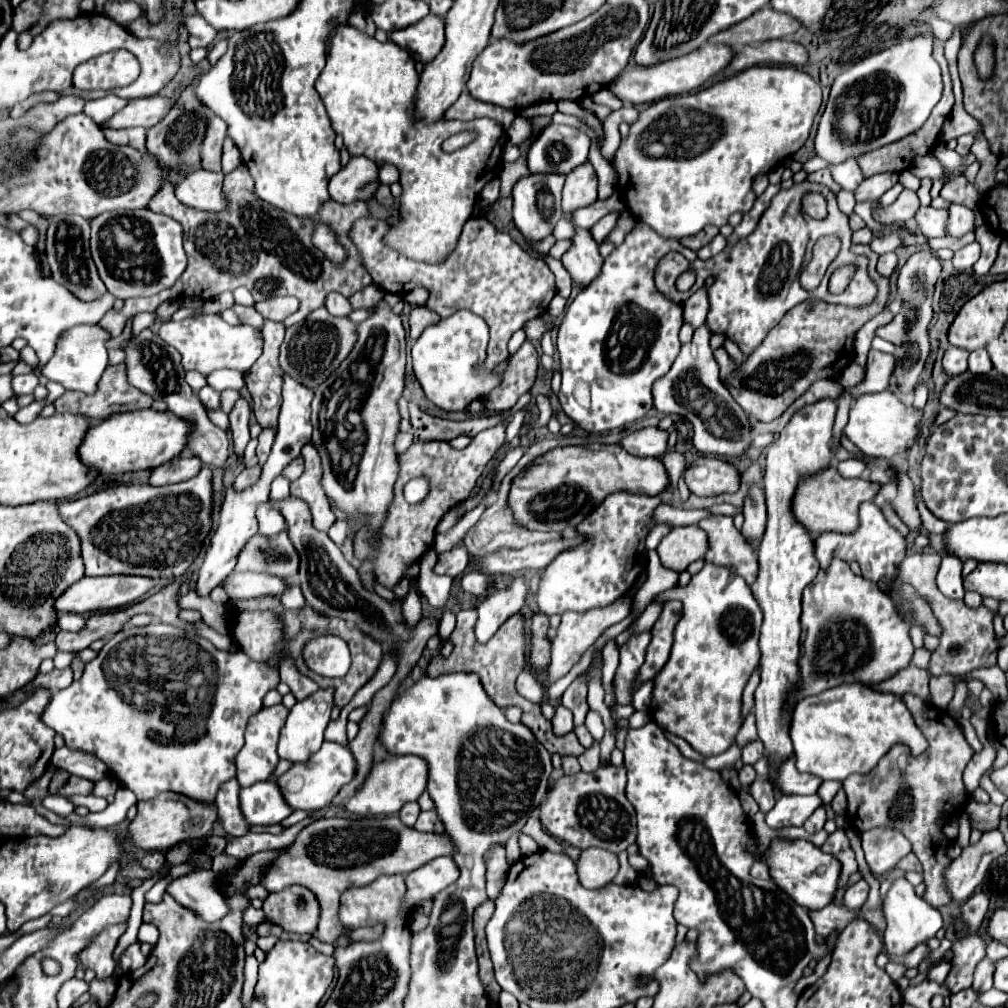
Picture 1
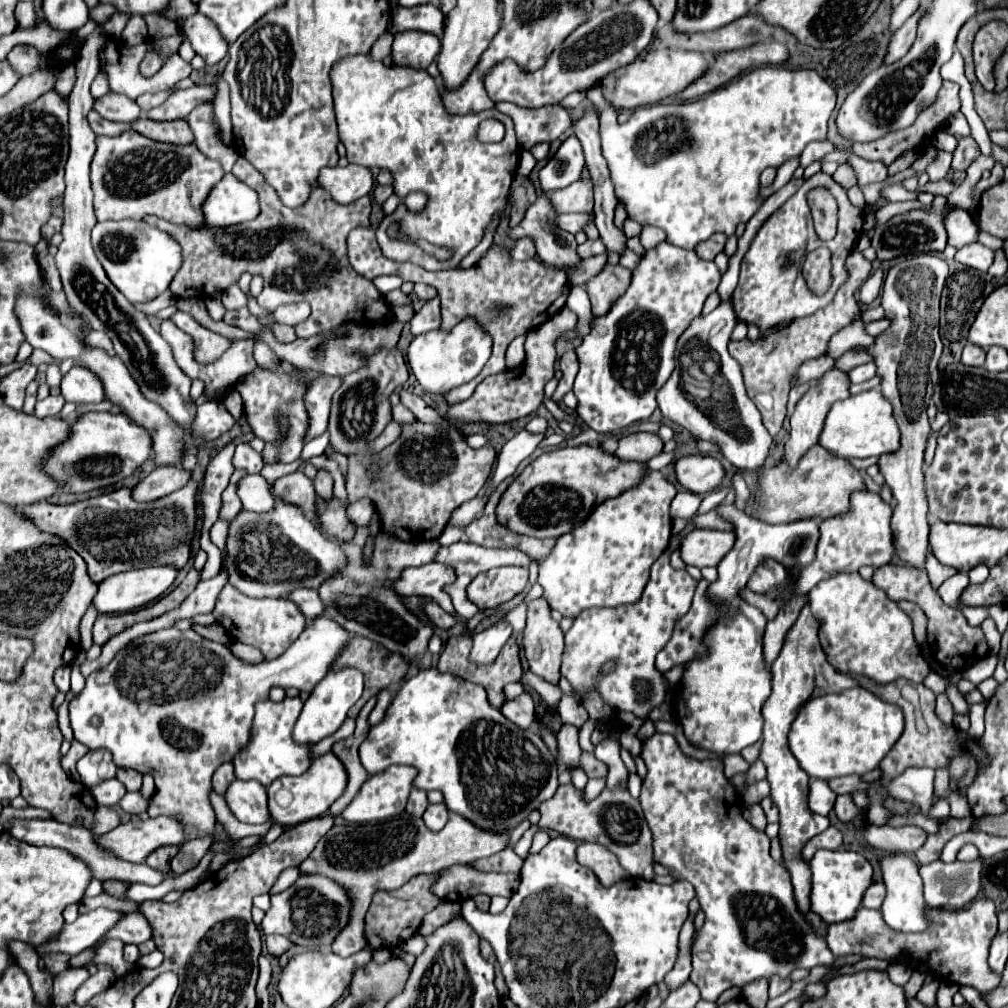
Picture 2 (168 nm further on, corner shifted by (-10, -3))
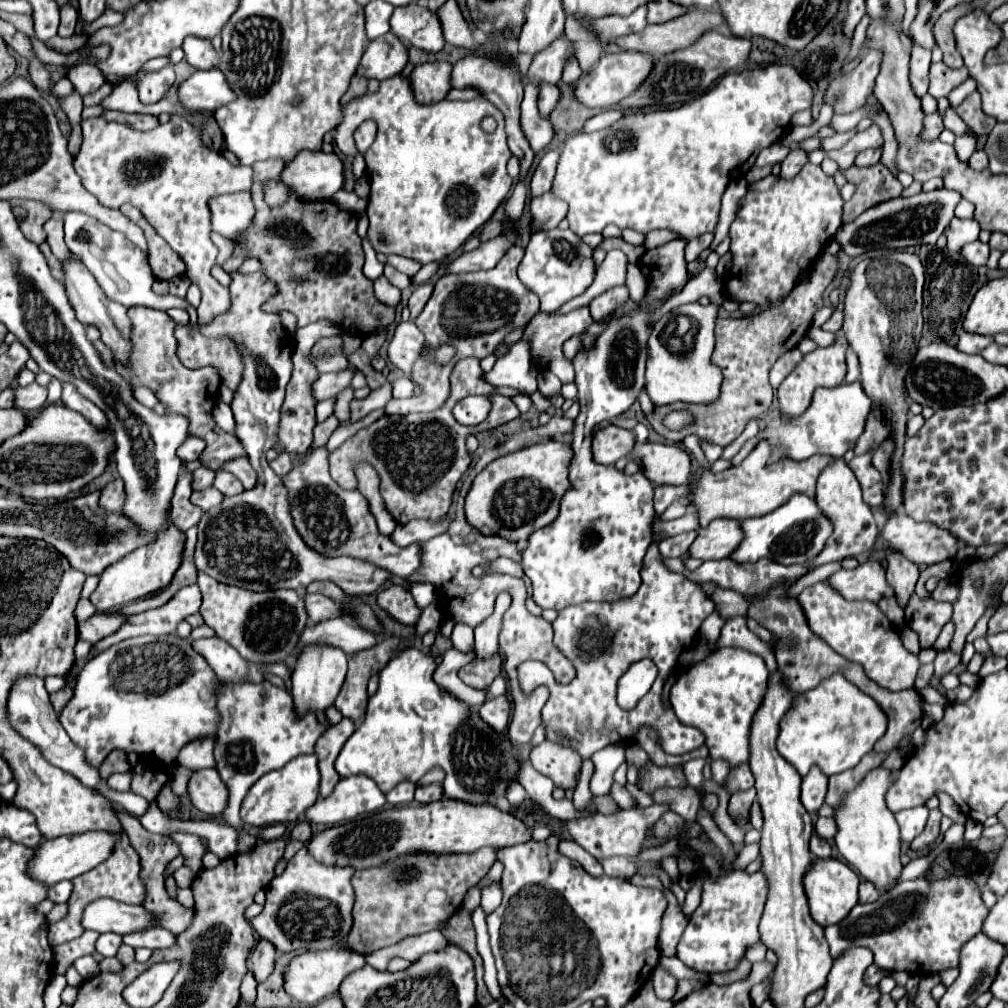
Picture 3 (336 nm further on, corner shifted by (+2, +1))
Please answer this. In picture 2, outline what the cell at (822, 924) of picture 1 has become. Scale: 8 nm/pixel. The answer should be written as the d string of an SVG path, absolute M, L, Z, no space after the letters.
M978 897L976 901L972 901L972 905L964 907L964 911L932 909L930 915L936 919L936 927L930 927L926 933L920 935L900 935L884 923L880 911L860 907L850 921L828 925L826 943L830 951L838 957L860 953L866 957L894 961L900 953L904 953L912 961L928 965L930 971L942 981L952 981L960 987L970 985L980 993L994 989L1000 983L1000 979L996 979L996 975L992 975L988 967L988 951L992 945L992 937L998 929L994 903L986 897Z

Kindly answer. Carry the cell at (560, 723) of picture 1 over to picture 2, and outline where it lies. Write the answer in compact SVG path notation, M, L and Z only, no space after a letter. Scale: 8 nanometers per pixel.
M562 725L556 737L558 737L558 763L566 767L576 767L582 753L578 747L578 729L574 725Z

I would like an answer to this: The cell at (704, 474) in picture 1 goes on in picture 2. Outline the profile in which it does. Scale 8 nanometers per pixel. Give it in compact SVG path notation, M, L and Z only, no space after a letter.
M688 455L676 461L676 475L684 489L704 495L722 487L726 471L722 463L710 455Z

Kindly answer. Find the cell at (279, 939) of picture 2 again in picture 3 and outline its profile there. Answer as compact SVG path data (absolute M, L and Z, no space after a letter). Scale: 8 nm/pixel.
M260 939L250 955L250 967L258 983L268 979L268 975L274 969L274 959L276 959L276 949L272 947L272 943L268 943L266 939Z

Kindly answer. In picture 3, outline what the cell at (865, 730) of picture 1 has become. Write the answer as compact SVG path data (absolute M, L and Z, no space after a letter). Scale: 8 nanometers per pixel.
M834 673L832 677L822 679L818 687L796 695L780 723L776 749L800 775L806 775L810 765L818 765L826 775L836 775L856 767L858 761L872 751L884 731L886 719L878 703L842 673Z

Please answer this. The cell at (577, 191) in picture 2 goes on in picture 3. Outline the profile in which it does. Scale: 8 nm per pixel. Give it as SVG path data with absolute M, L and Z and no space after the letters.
M544 193L542 197L536 197L530 201L530 233L536 231L548 231L558 227L558 223L566 217L568 205L562 199L552 197L550 193Z

